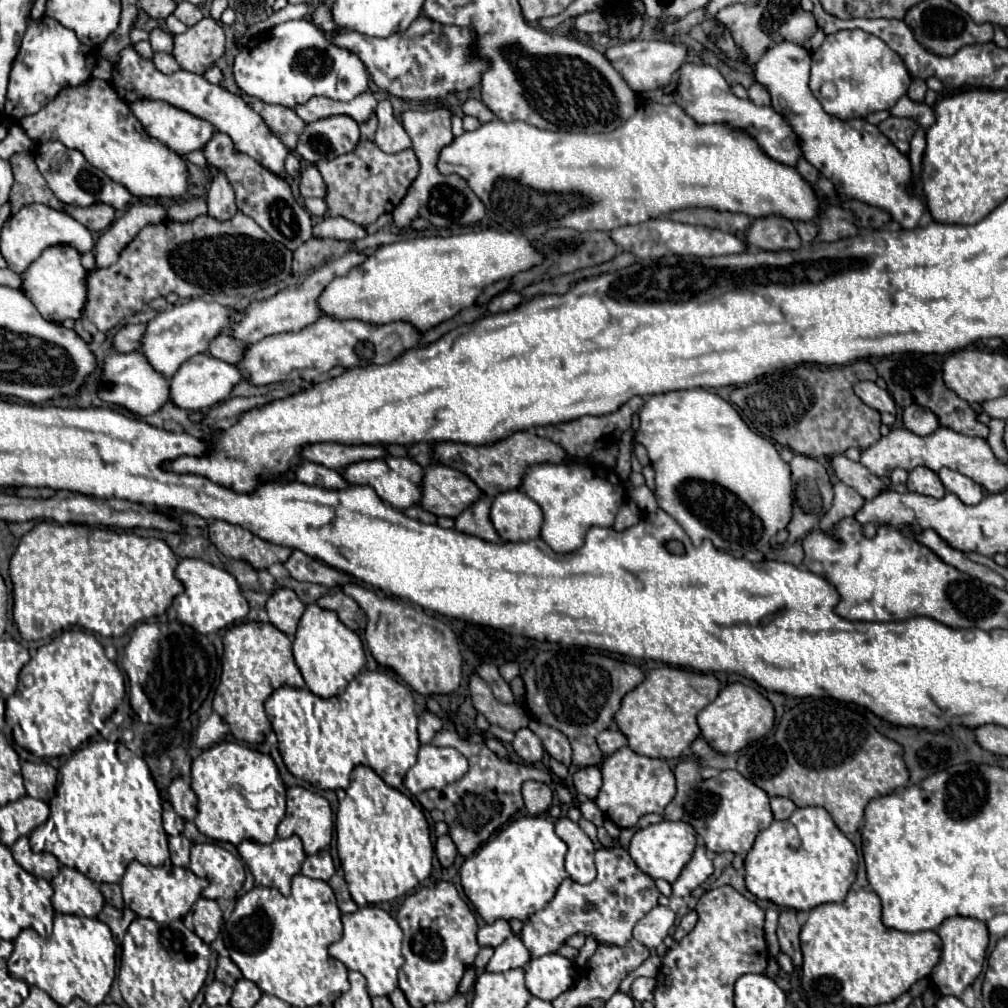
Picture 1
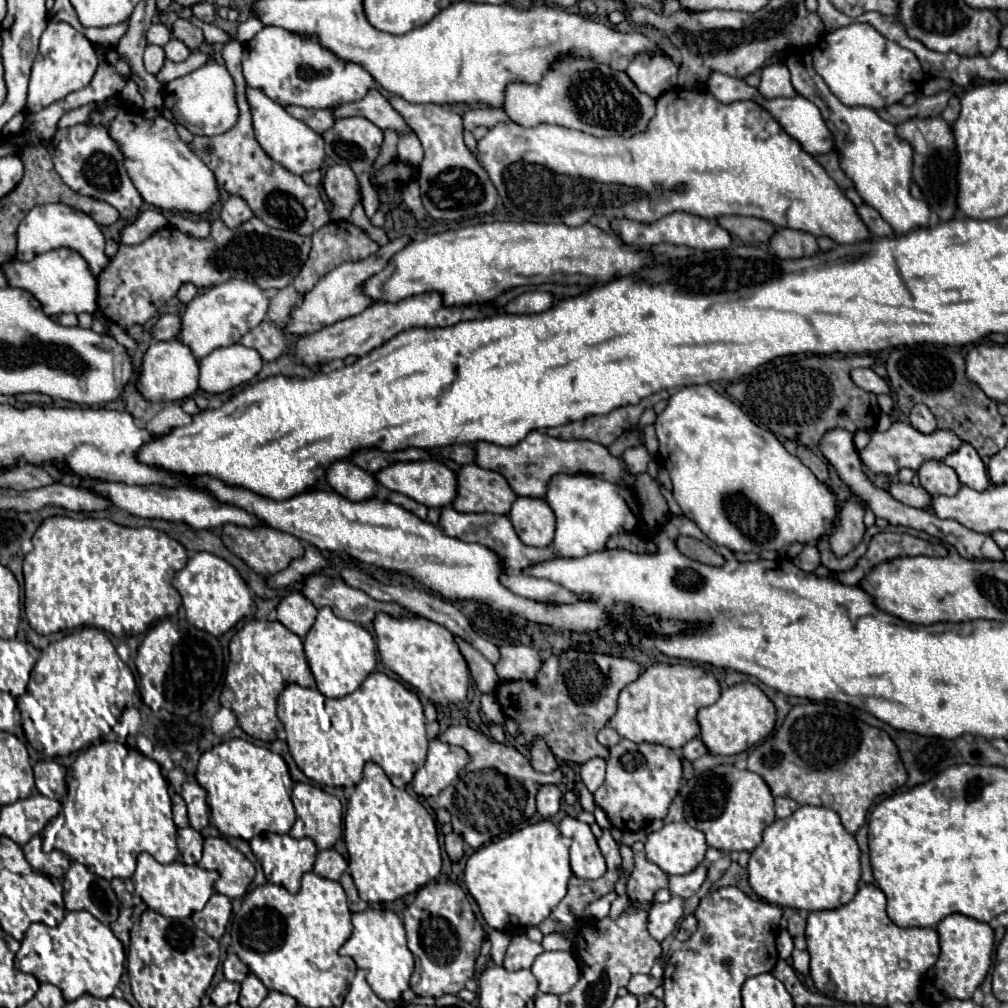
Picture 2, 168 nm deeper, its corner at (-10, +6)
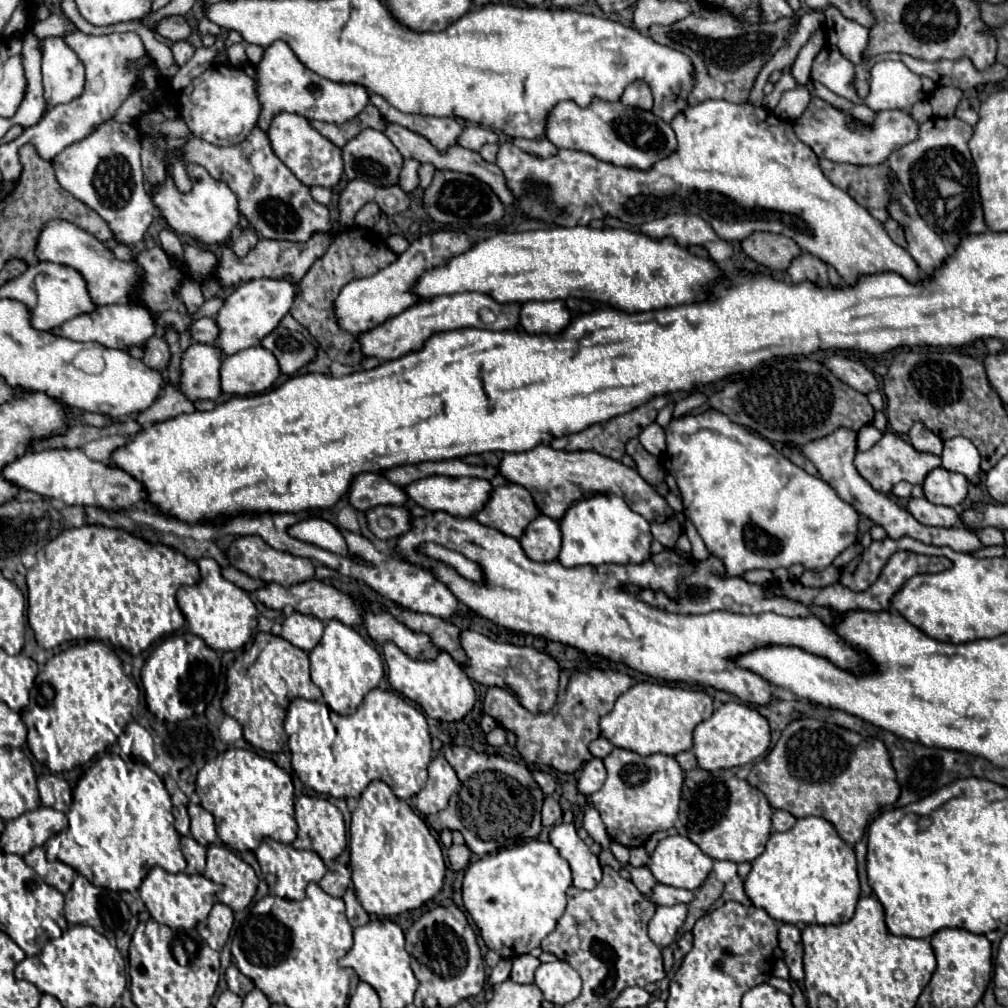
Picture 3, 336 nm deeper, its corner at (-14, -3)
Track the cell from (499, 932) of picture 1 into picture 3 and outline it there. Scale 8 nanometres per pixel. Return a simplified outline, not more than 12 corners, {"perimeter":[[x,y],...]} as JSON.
{"perimeter":[[500,959],[490,975],[490,989],[486,999],[492,997],[492,985],[510,977],[512,961]]}

